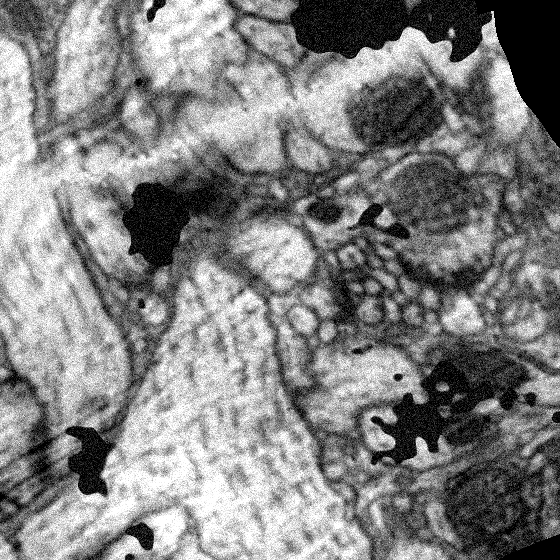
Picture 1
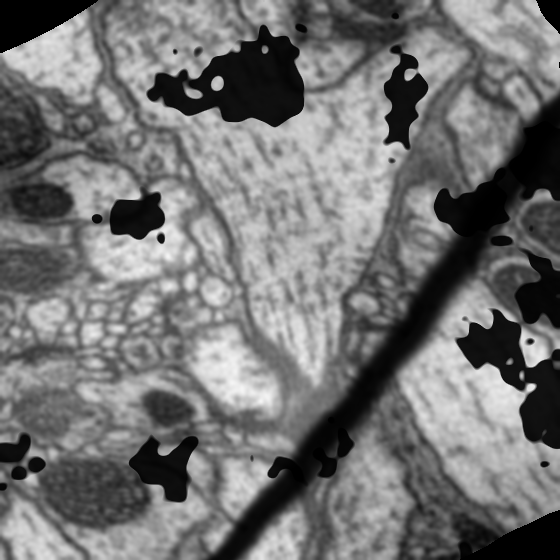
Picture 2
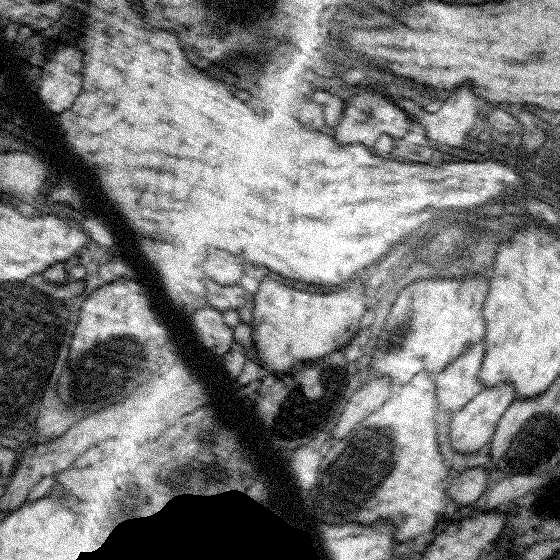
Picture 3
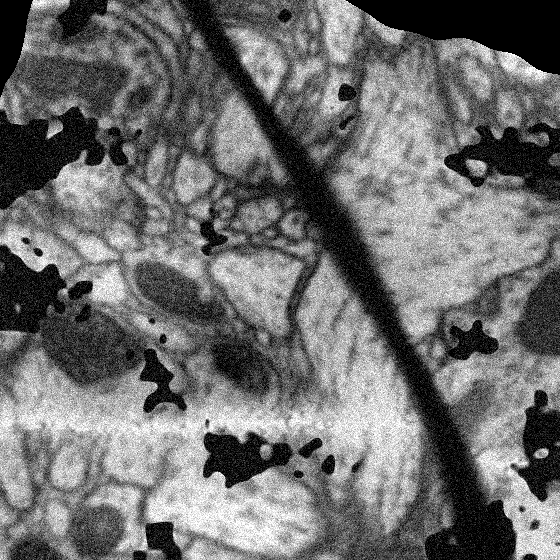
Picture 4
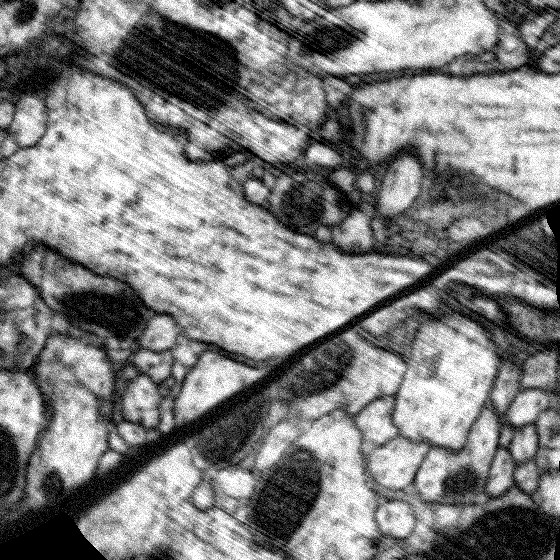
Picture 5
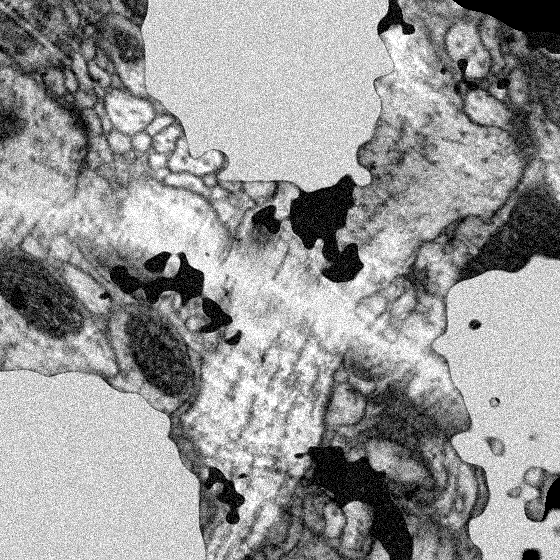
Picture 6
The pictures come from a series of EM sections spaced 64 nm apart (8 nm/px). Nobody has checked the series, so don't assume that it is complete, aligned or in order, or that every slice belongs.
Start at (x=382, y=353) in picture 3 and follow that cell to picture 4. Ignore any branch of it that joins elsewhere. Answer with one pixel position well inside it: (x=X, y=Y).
(x=233, y=389)

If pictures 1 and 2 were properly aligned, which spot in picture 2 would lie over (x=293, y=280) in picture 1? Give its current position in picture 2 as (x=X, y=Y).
(x=225, y=337)

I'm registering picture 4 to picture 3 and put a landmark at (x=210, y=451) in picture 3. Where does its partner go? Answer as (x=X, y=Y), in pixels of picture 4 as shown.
(x=122, y=102)

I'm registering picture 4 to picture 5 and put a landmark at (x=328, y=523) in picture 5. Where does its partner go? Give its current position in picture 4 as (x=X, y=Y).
(x=44, y=390)

